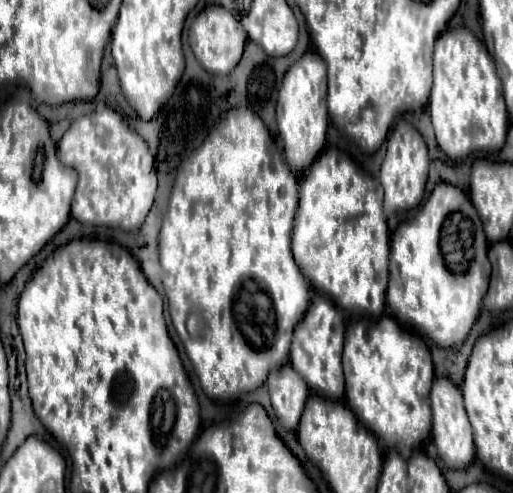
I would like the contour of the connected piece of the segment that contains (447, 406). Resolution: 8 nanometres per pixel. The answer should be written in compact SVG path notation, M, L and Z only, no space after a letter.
M435 378L433 388L431 388L431 408L433 408L433 432L431 434L433 434L433 442L437 446L439 458L451 470L465 470L467 466L471 466L475 458L475 446L473 446L469 418L465 414L461 390L445 378Z

